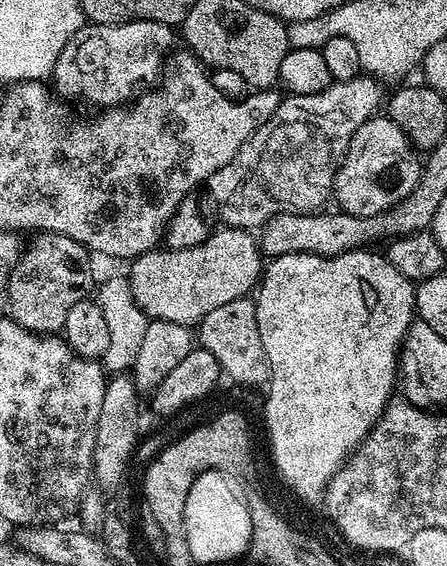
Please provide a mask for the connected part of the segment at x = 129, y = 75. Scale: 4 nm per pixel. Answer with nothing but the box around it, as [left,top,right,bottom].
[51,19,175,109]

